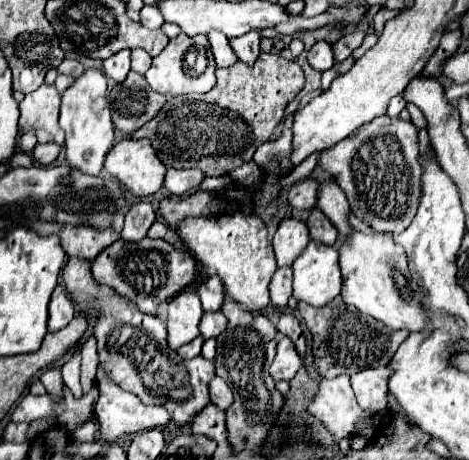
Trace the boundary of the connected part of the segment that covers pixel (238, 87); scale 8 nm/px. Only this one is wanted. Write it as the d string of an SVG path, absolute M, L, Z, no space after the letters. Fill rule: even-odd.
M260 54L254 66L236 62L230 68L216 68L216 86L200 96L174 96L162 106L154 120L146 122L132 138L148 138L162 164L168 168L200 168L206 176L224 176L228 170L252 160L262 142L270 140L276 124L282 120L288 102L304 88L304 72L294 60L286 60L278 54Z

